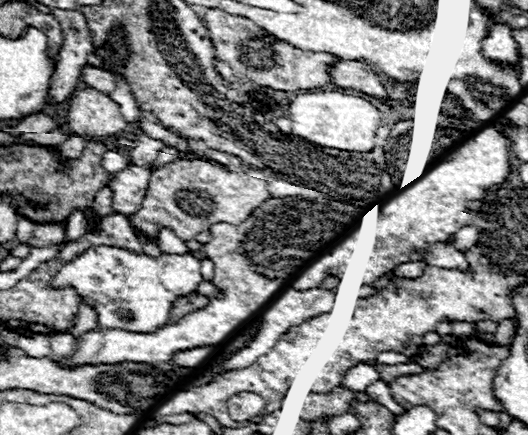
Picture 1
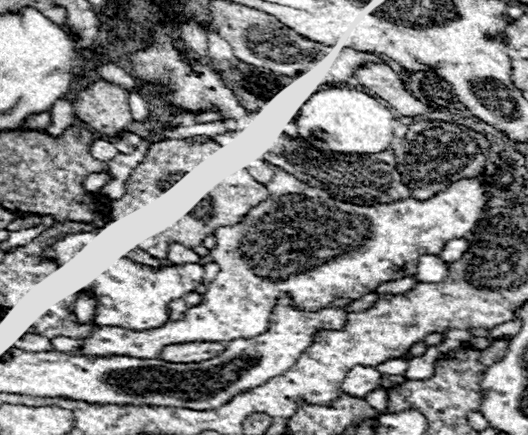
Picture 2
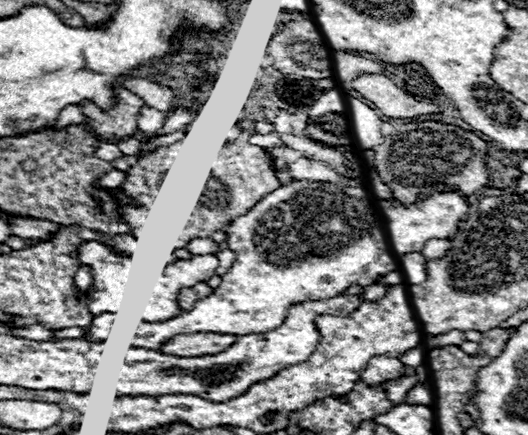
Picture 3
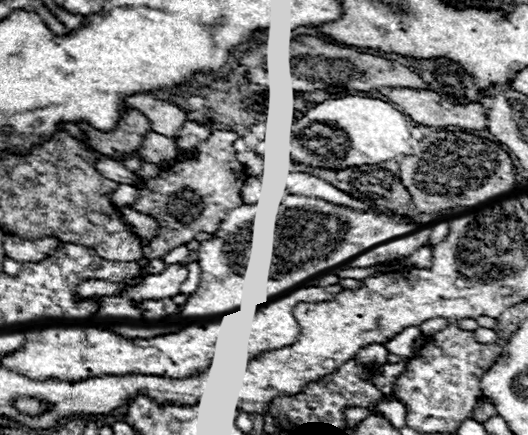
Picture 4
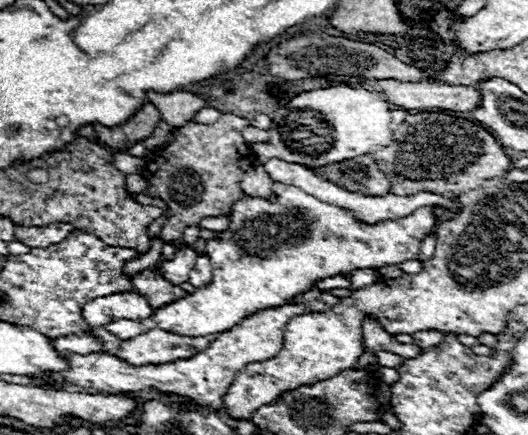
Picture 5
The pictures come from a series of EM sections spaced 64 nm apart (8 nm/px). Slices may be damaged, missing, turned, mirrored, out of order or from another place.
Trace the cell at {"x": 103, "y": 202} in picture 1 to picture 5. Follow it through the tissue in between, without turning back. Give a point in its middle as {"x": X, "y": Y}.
{"x": 135, "y": 184}

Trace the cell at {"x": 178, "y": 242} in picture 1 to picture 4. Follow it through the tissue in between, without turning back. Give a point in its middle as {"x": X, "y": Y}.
{"x": 176, "y": 256}

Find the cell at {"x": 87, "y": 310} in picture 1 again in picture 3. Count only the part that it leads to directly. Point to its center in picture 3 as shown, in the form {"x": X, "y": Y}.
{"x": 83, "y": 280}

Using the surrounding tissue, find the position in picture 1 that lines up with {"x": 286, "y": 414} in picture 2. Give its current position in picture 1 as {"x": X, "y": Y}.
{"x": 272, "y": 395}

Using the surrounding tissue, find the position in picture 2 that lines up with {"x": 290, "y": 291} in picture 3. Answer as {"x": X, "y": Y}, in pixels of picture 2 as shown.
{"x": 276, "y": 301}

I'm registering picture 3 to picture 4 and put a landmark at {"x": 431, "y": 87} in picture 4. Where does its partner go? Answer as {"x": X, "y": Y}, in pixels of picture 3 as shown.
{"x": 400, "y": 81}

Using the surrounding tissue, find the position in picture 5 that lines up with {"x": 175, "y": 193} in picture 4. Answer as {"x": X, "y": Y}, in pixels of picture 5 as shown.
{"x": 175, "y": 177}

